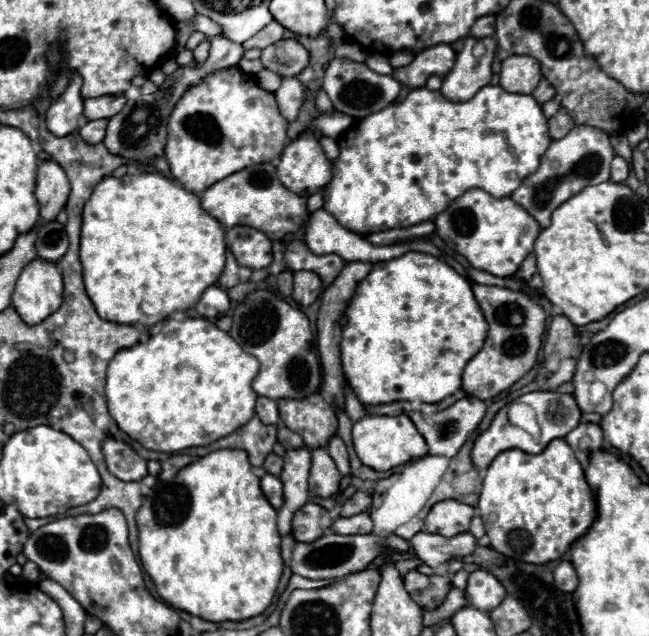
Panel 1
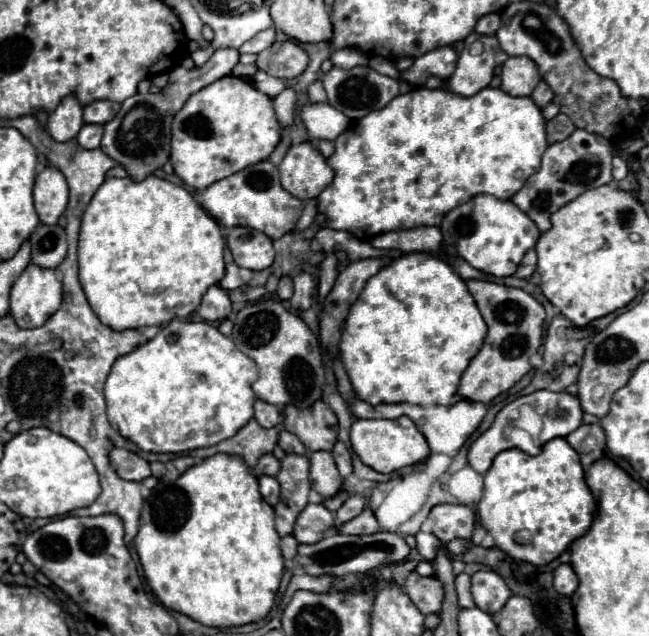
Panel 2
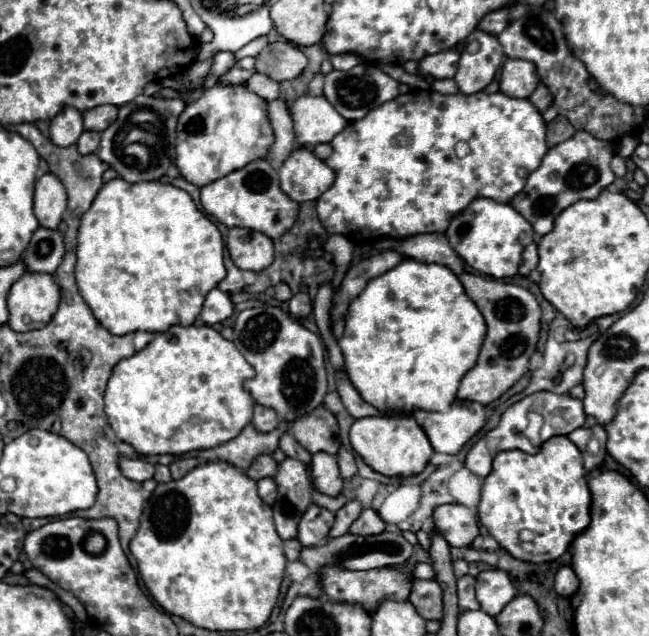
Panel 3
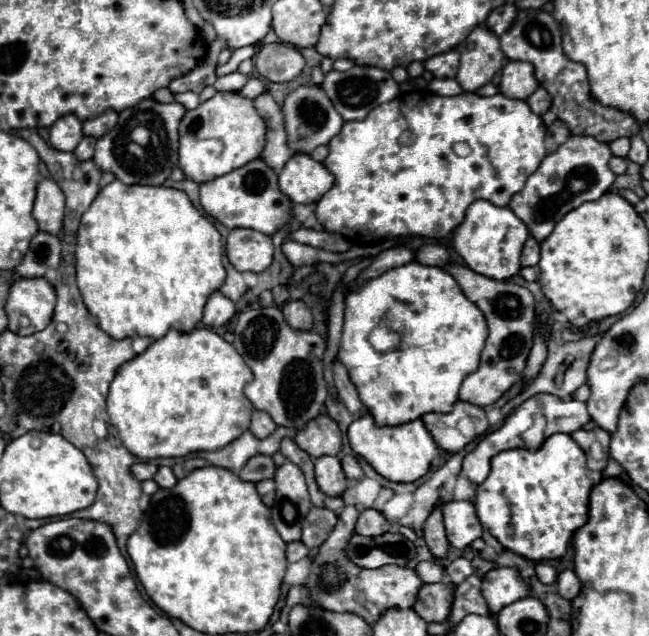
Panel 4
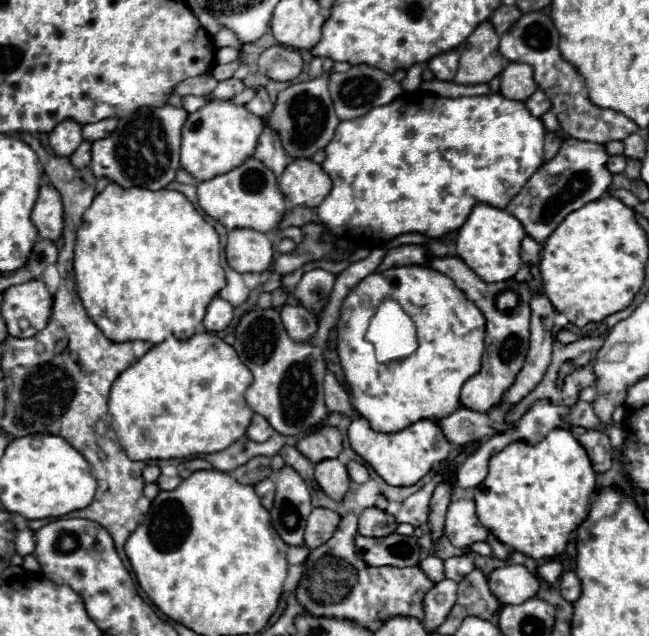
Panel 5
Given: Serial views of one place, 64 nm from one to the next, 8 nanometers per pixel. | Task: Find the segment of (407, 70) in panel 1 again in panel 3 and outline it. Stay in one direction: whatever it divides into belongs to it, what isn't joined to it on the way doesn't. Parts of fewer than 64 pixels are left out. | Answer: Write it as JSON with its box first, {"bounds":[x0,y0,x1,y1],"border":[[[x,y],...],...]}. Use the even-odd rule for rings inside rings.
{"bounds":[420,50,460,78],"border":[[[446,50],[440,54],[432,54],[420,60],[420,74],[434,76],[434,78],[454,78],[458,70],[460,54],[456,50]]]}

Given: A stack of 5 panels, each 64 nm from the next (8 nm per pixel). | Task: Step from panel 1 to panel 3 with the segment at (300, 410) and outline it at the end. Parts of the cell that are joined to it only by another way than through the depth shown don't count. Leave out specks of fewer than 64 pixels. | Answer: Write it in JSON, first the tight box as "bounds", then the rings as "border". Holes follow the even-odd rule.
{"bounds":[290,406,340,454],"border":[[[318,406],[312,414],[300,418],[290,426],[292,436],[310,452],[336,454],[340,450],[340,430],[332,412]]]}

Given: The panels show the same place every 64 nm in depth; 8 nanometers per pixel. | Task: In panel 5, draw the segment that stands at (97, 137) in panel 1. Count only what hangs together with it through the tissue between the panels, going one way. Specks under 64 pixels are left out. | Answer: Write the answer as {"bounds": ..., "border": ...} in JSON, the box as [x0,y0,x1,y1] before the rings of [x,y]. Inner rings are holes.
{"bounds":[70,142,92,168],"border":[[[82,142],[78,146],[78,150],[70,156],[70,164],[74,168],[86,168],[90,164],[90,148],[92,148],[90,142]]]}

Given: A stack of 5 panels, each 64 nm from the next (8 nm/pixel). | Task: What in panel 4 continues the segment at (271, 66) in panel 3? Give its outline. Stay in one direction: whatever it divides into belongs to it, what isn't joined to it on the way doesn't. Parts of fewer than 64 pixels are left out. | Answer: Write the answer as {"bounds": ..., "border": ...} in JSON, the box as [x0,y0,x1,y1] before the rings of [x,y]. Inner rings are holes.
{"bounds":[256,44,304,82],"border":[[[268,44],[258,52],[256,68],[270,82],[290,82],[302,72],[304,58],[294,46]]]}

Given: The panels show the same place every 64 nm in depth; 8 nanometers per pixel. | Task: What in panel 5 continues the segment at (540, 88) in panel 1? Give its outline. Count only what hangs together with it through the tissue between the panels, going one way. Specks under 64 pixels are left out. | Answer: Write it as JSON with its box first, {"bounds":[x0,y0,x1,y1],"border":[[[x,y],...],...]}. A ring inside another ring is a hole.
{"bounds":[524,90,550,118],"border":[[[536,90],[524,104],[526,104],[526,108],[530,110],[530,114],[534,118],[540,118],[544,112],[550,110],[550,102],[548,102],[548,98],[546,98],[546,94],[542,90]]]}

